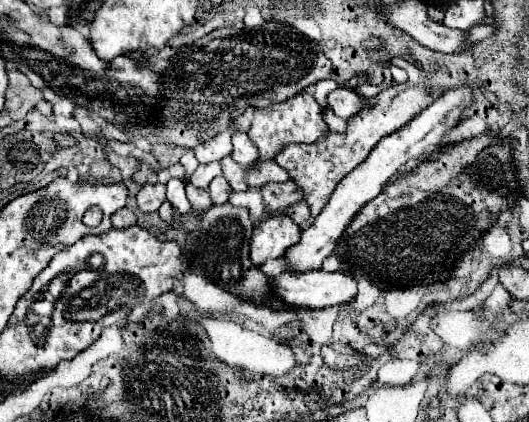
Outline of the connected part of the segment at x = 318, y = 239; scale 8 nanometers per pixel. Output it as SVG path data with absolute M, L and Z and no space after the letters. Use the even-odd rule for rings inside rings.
M459 85L455 89L447 89L439 99L435 99L425 111L421 111L419 115L415 115L403 129L393 131L391 135L383 137L369 153L369 157L357 167L353 169L343 181L341 185L337 185L333 197L329 199L329 203L325 205L325 209L321 211L321 215L313 221L313 225L309 229L303 231L301 241L293 247L289 247L285 251L285 261L289 271L297 271L297 273L307 273L307 271L317 271L321 269L321 263L325 257L329 257L333 253L333 247L337 243L337 239L341 237L341 233L345 231L345 227L349 225L349 221L353 219L353 215L373 197L377 197L385 185L385 181L389 181L399 167L403 167L409 159L417 157L423 149L427 149L429 145L437 145L451 129L457 127L457 123L461 123L463 113L473 105L473 85Z

